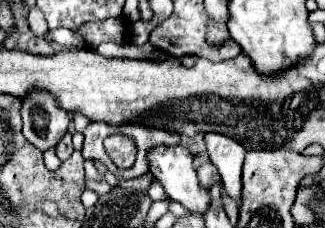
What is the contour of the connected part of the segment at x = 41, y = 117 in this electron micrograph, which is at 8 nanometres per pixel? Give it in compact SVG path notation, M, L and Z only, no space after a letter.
M32 90L22 98L20 108L24 120L24 136L38 150L54 148L66 134L70 114L58 106L58 100L46 90Z

